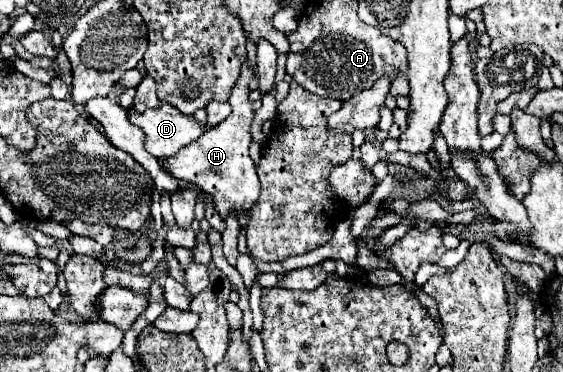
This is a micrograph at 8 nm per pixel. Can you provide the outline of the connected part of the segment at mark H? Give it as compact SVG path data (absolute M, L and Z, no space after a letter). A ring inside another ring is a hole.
M246 59L242 65L240 79L234 85L228 99L232 105L230 117L224 119L220 125L208 129L208 133L200 135L196 141L180 149L174 157L164 159L164 167L174 177L194 183L214 197L222 219L226 219L226 215L232 209L236 209L238 213L242 213L244 209L250 209L260 195L260 181L256 177L256 167L248 155L248 147L252 143L250 127L254 121L254 105L250 101L250 87L248 87L252 79L254 79L254 69Z

